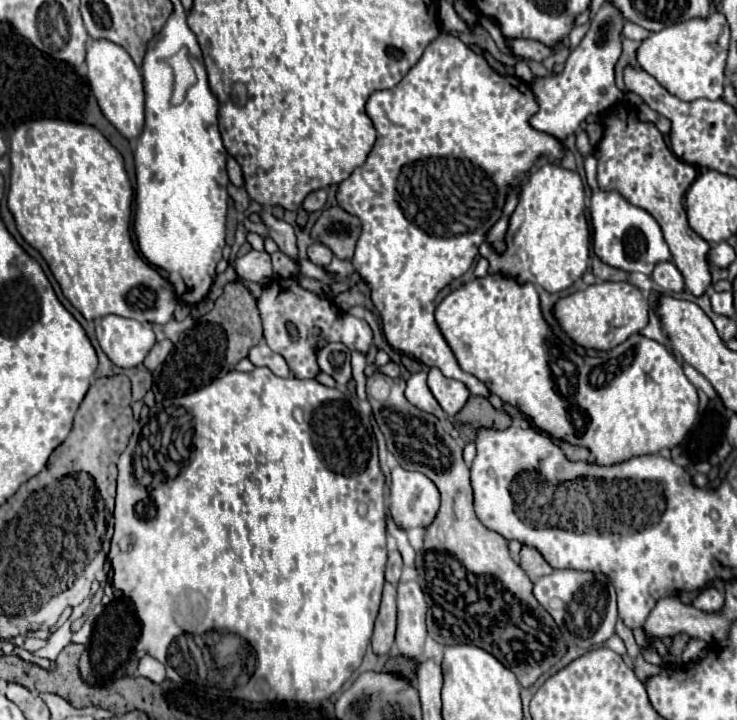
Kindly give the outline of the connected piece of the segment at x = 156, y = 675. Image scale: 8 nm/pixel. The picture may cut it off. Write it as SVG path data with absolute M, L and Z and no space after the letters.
M142 656L138 662L138 674L160 684L166 678L166 670L162 668L162 664L158 664L158 660L150 658L150 656Z

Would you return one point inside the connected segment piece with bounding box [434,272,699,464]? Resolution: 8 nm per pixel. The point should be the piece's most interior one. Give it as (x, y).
(636, 400)

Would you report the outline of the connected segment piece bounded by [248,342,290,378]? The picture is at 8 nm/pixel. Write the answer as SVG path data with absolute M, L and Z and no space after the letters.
M264 342L256 344L256 346L250 350L248 360L250 360L254 366L266 366L266 368L270 368L270 370L272 370L276 376L280 376L280 378L288 378L288 376L290 376L290 370L288 370L286 360L284 360L280 354L272 352Z

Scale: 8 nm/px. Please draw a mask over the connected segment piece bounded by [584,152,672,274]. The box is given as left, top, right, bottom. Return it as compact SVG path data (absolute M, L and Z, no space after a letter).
M592 152L586 158L584 168L586 168L586 182L592 188L590 218L592 218L592 228L594 228L596 256L600 256L606 264L616 266L620 270L642 272L642 274L650 274L658 262L668 262L672 254L668 250L668 244L662 236L658 222L646 210L626 202L618 192L604 192L598 188L596 184L597 160L594 160Z

